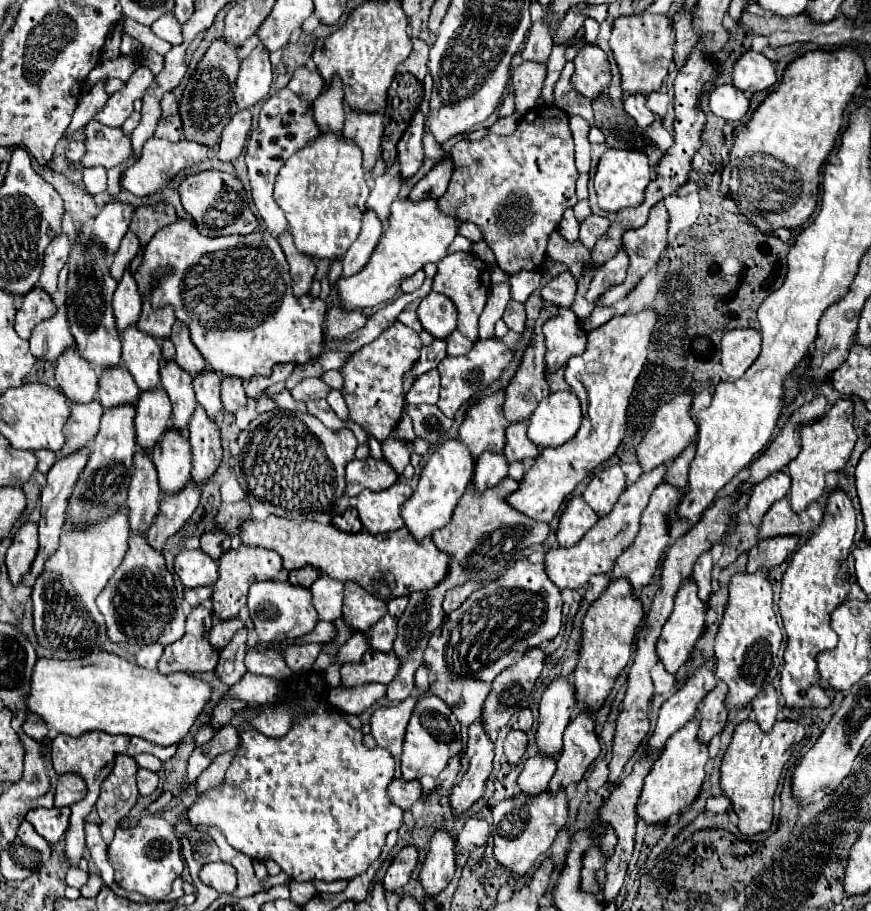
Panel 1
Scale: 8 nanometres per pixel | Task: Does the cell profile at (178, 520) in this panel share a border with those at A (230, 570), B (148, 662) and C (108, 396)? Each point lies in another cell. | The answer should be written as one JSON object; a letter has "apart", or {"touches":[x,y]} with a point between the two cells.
{"A":"apart","B":"apart","C":"apart"}

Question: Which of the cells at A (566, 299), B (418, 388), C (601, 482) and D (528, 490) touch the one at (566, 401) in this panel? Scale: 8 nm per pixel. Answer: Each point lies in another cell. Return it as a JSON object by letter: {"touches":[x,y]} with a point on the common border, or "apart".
{"A":"apart","B":"apart","C":"apart","D":{"touches":[578,428]}}

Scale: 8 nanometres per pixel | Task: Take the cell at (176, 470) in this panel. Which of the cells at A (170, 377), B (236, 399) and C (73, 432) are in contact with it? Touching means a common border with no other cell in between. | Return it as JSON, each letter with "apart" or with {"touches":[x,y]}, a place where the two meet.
{"A":{"touches":[177,429]},"B":"apart","C":"apart"}

